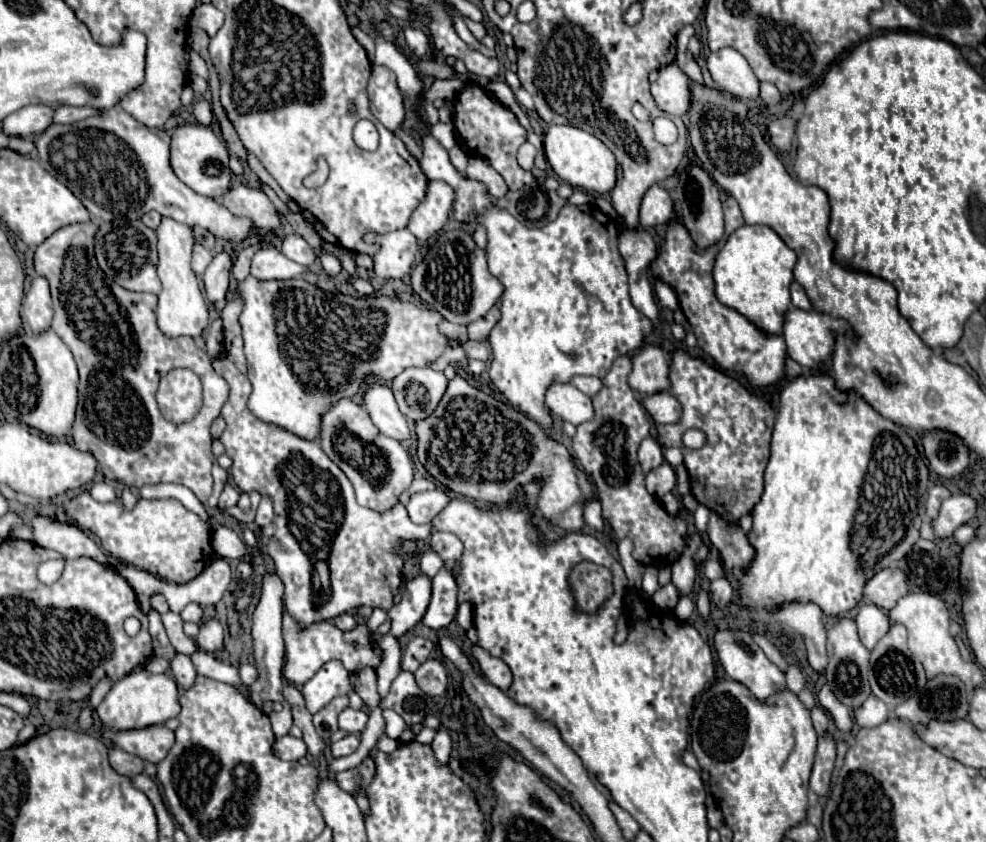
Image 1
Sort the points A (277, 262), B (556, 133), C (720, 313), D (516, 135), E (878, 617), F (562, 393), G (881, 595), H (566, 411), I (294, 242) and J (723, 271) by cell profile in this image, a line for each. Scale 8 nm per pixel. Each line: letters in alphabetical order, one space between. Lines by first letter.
A
B
C
D
E
F H
G
I
J

